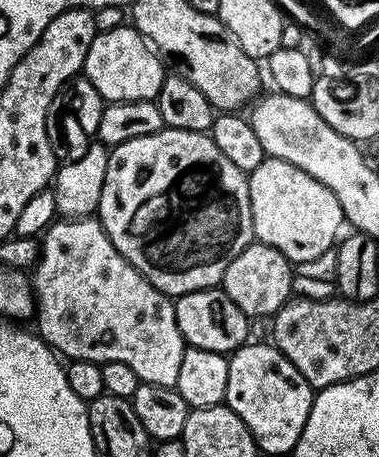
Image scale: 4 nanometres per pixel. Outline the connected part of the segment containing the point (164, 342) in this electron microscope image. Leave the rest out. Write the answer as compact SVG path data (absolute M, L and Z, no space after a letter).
M96 216L54 220L53 224L45 230L43 236L40 238L39 256L35 268L32 270L31 280L33 282L33 295L35 298L36 332L39 334L41 340L50 349L60 354L62 358L75 361L96 361L98 363L106 361L127 363L127 367L131 367L131 371L135 371L135 375L144 384L158 385L159 387L167 387L168 389L176 386L179 379L179 363L183 363L183 355L187 346L183 335L179 331L179 327L175 323L175 304L165 294L159 292L138 269L131 267L131 263L127 263L127 259L123 259L123 255L119 255L115 243L111 243L111 239L105 234L105 228L103 228Z

